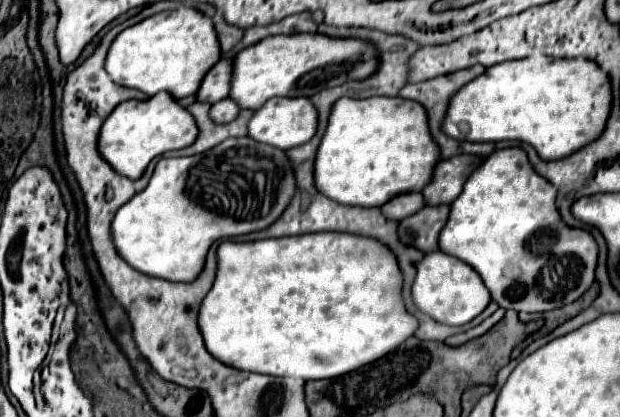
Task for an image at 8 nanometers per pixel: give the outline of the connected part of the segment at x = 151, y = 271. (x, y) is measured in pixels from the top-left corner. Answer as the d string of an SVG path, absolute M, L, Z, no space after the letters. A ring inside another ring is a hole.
M250 136L228 138L212 150L188 158L162 158L146 190L126 202L112 222L114 244L120 256L148 276L174 282L192 282L204 268L210 246L228 236L264 230L274 224L296 194L296 172L284 150L252 140Z

